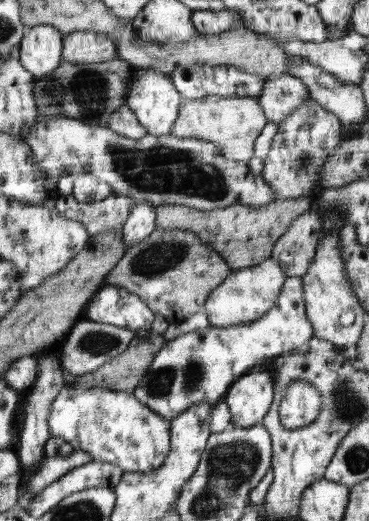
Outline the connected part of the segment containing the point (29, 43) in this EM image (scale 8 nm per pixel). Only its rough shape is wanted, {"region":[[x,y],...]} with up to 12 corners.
{"region":[[54,25],[26,29],[19,60],[36,80],[63,62]]}

